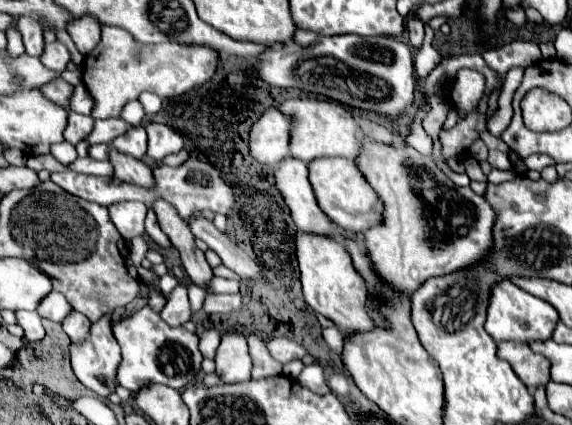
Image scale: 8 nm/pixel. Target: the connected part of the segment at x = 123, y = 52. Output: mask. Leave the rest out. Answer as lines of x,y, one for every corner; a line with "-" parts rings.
112,25
102,27
100,43
94,53
84,59
82,79
86,89
96,101
92,111
94,119
118,117
122,107
138,99
140,93
150,91
158,97
176,97
188,93
190,89
208,83
218,67
218,51
208,45
176,45
176,43
160,43
160,45
140,45
128,31

